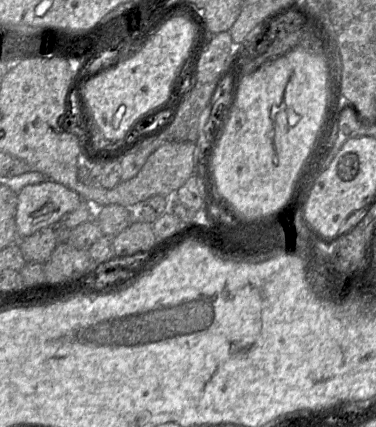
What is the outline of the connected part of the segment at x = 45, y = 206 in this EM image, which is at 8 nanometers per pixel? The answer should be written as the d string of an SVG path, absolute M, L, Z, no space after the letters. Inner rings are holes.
M50 179L26 185L18 192L16 226L19 238L58 225L61 218L78 208L82 201L77 192Z

